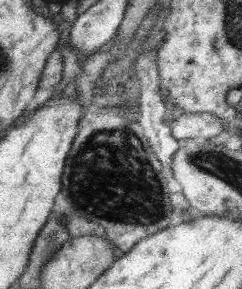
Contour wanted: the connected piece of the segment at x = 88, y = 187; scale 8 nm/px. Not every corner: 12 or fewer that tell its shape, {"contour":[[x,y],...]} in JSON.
{"contour":[[85,110],[60,200],[122,254],[172,224],[142,125]]}

